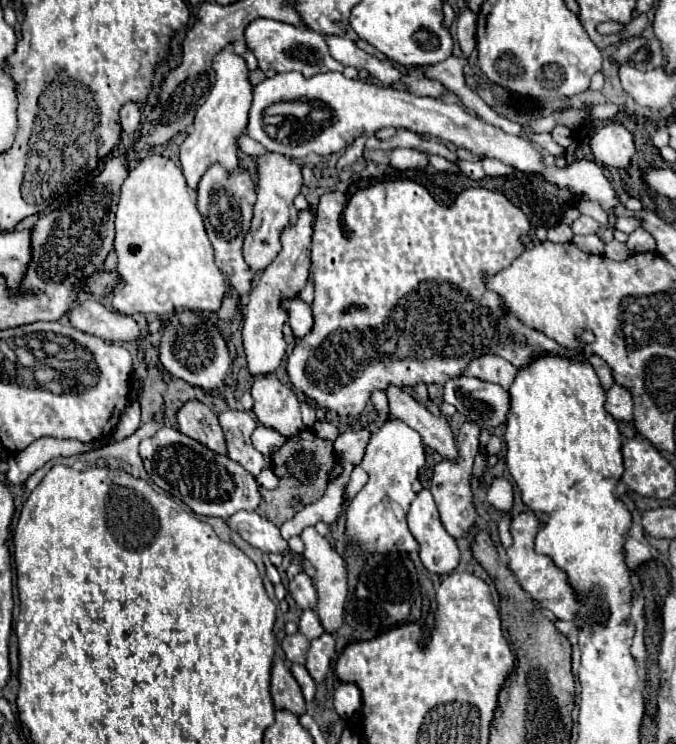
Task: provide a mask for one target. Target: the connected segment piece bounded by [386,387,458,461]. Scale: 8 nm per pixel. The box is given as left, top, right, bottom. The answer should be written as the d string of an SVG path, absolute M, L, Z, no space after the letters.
M388 387L388 417L400 419L408 423L412 429L416 429L424 443L438 451L446 459L458 459L458 449L454 445L454 435L450 425L444 417L432 415L422 403L418 403L406 389L402 387Z

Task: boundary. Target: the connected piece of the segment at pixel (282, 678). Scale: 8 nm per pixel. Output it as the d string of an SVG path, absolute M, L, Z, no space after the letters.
M276 659L272 667L272 701L276 709L286 709L298 717L306 713L302 691L282 659Z

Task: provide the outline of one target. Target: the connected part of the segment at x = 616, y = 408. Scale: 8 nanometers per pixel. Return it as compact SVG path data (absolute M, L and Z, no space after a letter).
M614 385L606 393L606 411L620 421L632 421L632 393L622 385Z

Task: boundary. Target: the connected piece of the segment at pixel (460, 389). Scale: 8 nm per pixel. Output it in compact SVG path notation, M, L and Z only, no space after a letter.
M464 375L442 385L442 399L482 429L494 429L504 423L510 409L510 395L506 389L496 383L486 383Z

